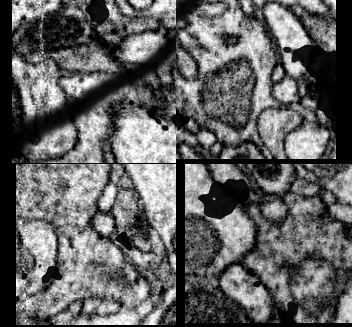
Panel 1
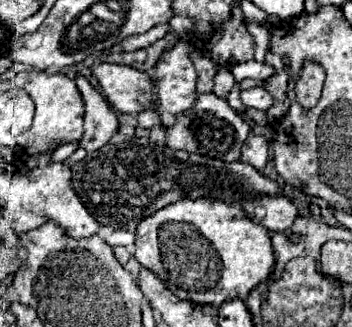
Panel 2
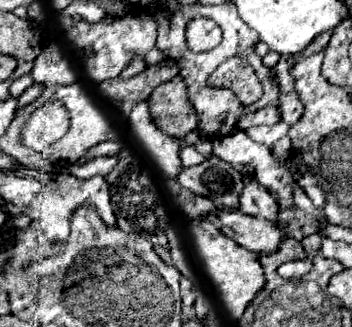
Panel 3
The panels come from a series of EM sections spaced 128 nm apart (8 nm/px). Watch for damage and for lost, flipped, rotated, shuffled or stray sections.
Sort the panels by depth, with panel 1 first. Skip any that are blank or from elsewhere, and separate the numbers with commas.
1, 3, 2

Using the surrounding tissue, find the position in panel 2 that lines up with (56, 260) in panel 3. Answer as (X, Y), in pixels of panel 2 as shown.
(23, 251)

